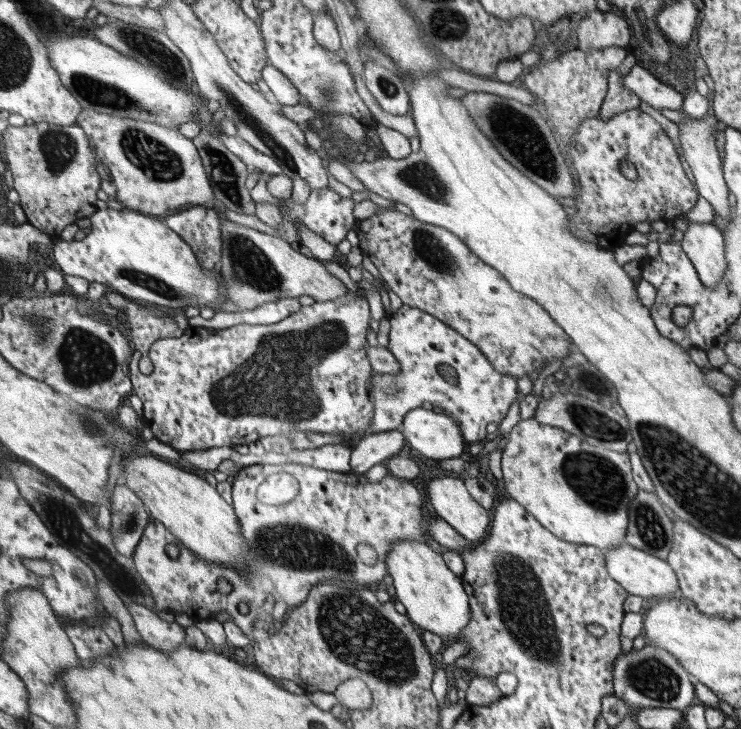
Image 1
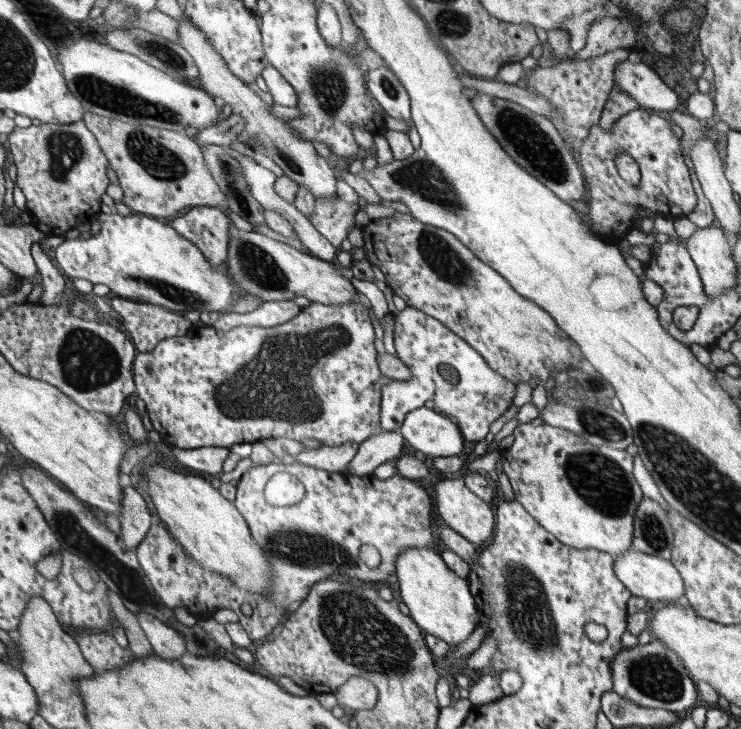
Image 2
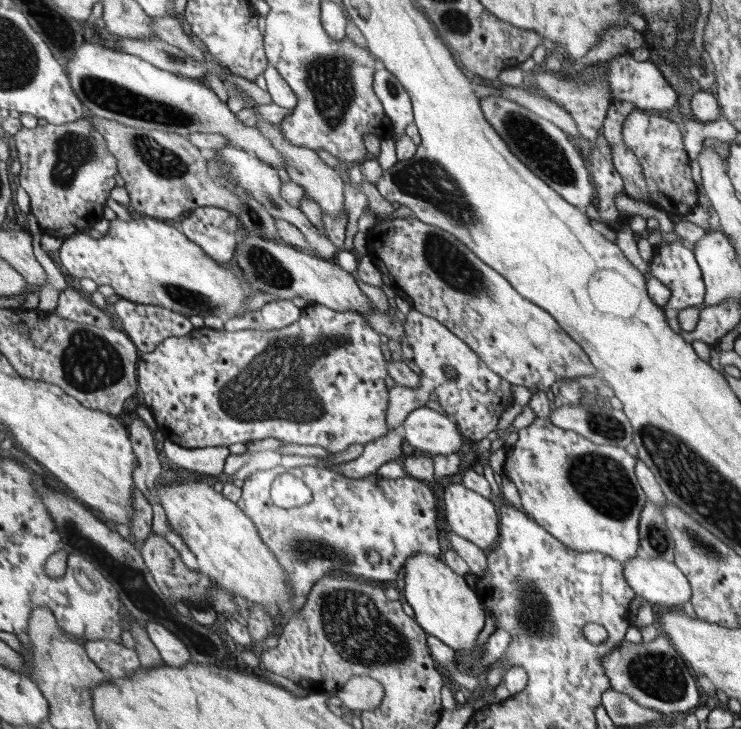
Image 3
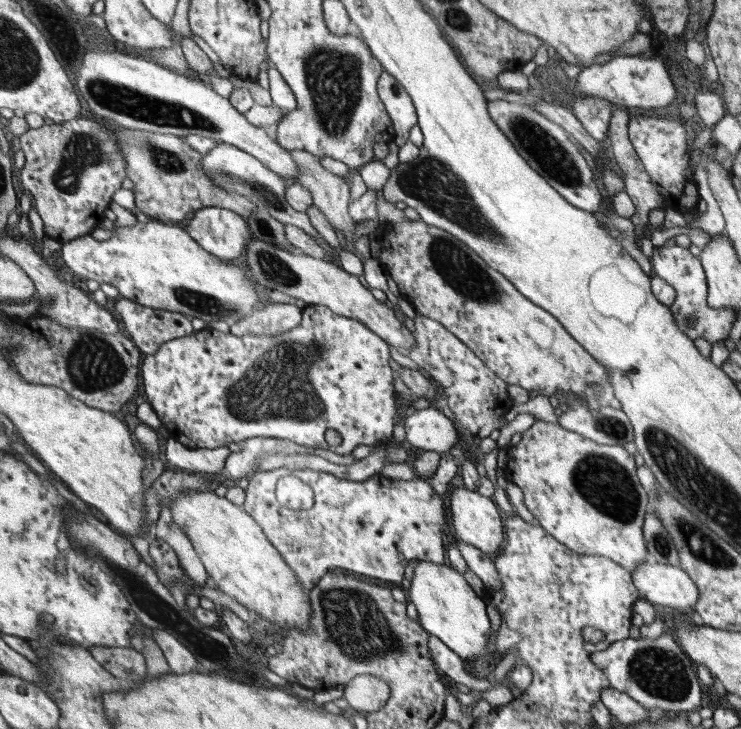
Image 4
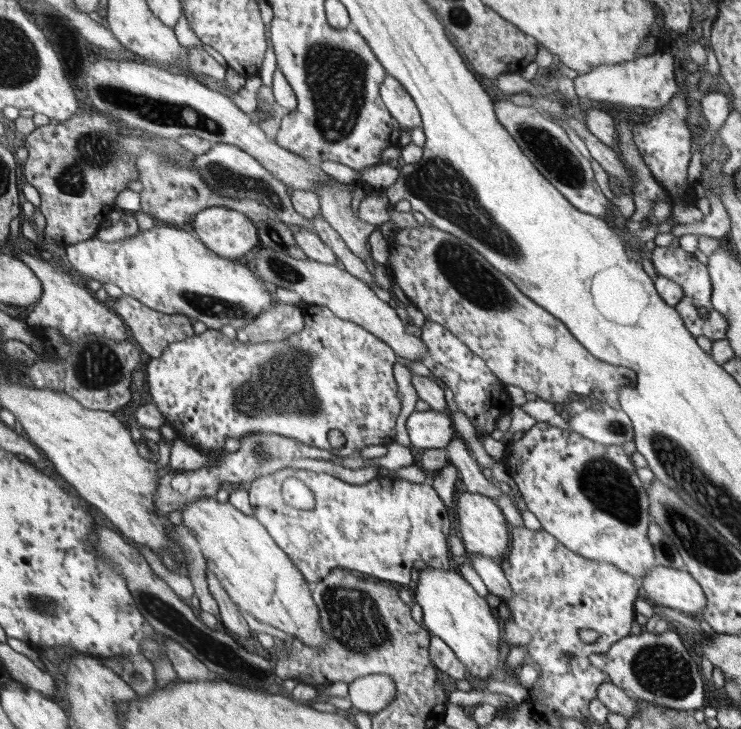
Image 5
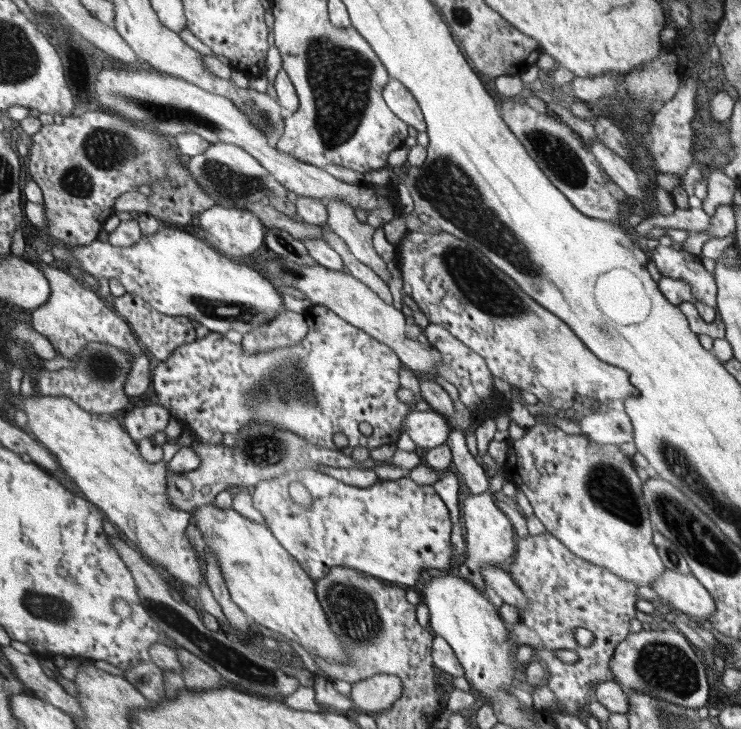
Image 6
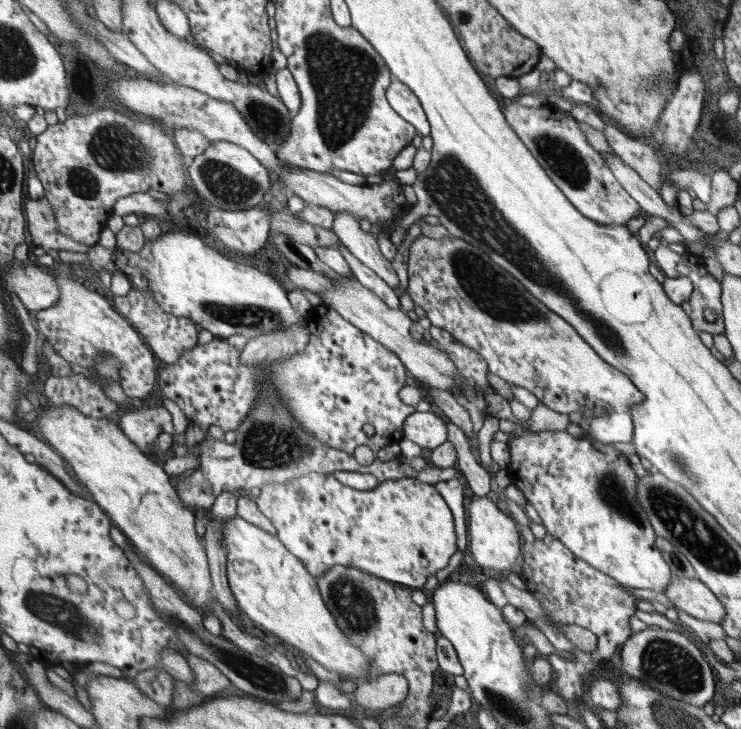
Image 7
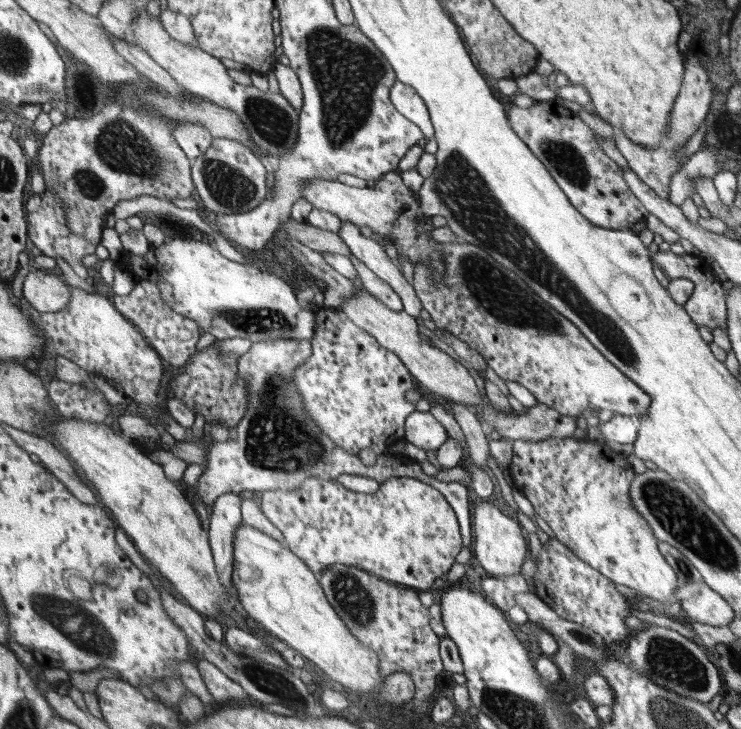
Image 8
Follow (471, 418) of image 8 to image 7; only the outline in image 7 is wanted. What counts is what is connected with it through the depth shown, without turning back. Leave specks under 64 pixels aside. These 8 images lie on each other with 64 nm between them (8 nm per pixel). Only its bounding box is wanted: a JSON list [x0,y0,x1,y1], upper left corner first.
[428,387,479,451]

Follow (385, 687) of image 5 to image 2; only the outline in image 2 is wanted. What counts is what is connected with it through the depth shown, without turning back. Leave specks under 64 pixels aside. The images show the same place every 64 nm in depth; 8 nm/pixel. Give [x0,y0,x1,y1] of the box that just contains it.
[334,677,379,711]

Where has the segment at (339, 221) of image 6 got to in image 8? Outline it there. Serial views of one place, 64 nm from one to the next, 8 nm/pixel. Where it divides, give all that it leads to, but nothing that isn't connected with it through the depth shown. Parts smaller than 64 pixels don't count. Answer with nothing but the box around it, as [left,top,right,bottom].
[338,220,424,319]

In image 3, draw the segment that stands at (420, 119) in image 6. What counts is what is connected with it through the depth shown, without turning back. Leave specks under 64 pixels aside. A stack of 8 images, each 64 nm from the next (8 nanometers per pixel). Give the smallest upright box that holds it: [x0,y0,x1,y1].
[373,69,414,136]

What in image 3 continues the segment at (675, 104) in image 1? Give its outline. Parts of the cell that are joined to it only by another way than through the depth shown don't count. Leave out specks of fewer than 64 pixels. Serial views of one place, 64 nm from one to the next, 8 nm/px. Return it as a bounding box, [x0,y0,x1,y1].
[605,54,677,110]

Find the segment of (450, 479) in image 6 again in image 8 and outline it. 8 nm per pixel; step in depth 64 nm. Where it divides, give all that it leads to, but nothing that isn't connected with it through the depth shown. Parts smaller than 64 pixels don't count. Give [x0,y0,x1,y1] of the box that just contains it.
[185,338,473,546]

